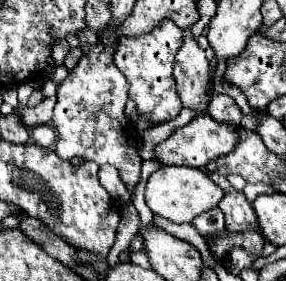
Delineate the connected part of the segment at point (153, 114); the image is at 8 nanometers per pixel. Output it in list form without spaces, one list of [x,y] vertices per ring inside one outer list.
[[[162,20],[156,28],[142,36],[120,36],[114,52],[114,64],[126,76],[130,84],[130,98],[136,102],[138,114],[144,116],[150,124],[162,124],[174,120],[182,104],[176,94],[176,84],[172,76],[174,56],[182,46],[184,30],[178,28],[172,20]]]

